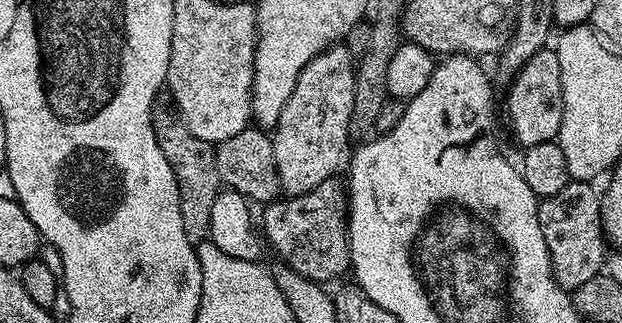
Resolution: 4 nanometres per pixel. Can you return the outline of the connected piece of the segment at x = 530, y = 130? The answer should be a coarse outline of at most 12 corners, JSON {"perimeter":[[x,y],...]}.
{"perimeter":[[539,49],[508,89],[520,147],[559,138],[562,67]]}

